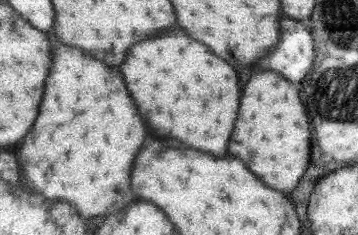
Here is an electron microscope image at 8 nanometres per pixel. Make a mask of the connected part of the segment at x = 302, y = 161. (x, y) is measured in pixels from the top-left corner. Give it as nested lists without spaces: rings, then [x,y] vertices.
[[[272,71],[250,77],[240,95],[240,109],[228,151],[240,159],[266,187],[276,191],[292,191],[308,167],[310,125],[296,89]]]

